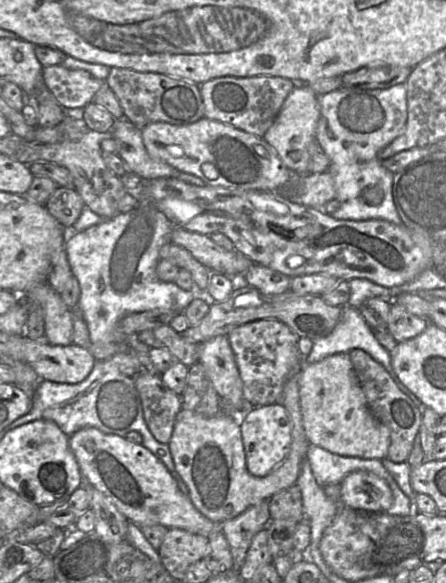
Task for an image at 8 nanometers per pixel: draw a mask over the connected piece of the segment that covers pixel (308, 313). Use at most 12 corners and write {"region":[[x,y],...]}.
{"region":[[238,279],[229,297],[181,335],[202,343],[277,319],[299,338],[329,335],[342,307]]}

